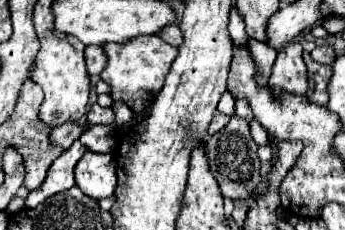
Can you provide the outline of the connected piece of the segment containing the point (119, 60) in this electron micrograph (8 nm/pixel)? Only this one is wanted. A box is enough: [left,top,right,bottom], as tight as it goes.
[100,36,178,110]

